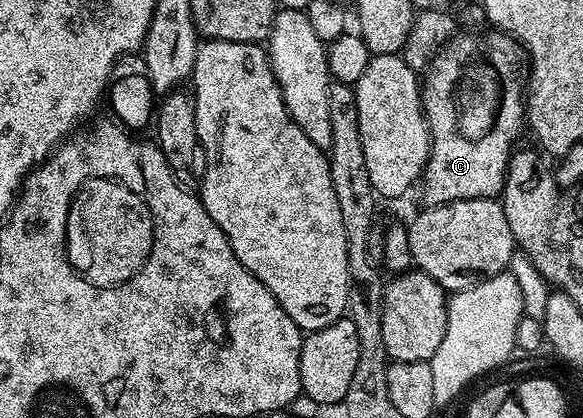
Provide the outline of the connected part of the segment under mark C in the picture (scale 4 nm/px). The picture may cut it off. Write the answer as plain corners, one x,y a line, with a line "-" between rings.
493,133
493,137
489,137
489,141
481,141
481,145
465,145
465,141
449,141
449,145
445,145
445,149
431,149
423,172
424,204
432,207
434,205
448,205
451,201
470,201
476,197
496,198
505,186
510,156
511,151
506,149
505,141
497,141
497,133

